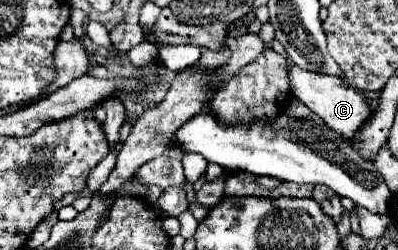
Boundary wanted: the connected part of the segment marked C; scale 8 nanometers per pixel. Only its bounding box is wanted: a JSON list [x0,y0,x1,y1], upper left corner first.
[290,67,372,141]

